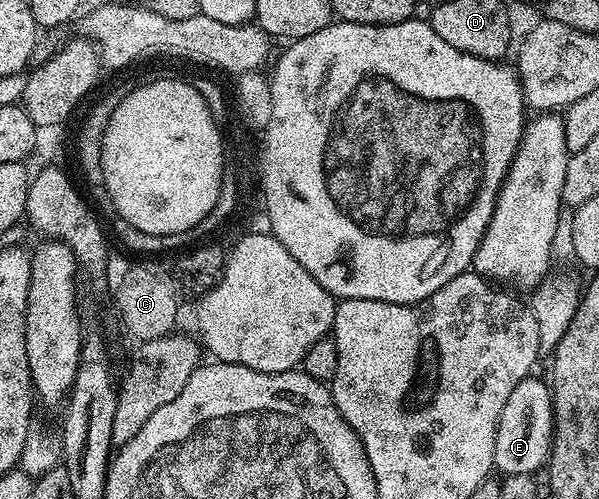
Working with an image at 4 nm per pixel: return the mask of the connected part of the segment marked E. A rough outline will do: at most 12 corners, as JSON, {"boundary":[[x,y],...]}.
{"boundary":[[531,374],[512,390],[494,443],[503,477],[537,473],[554,402]]}

